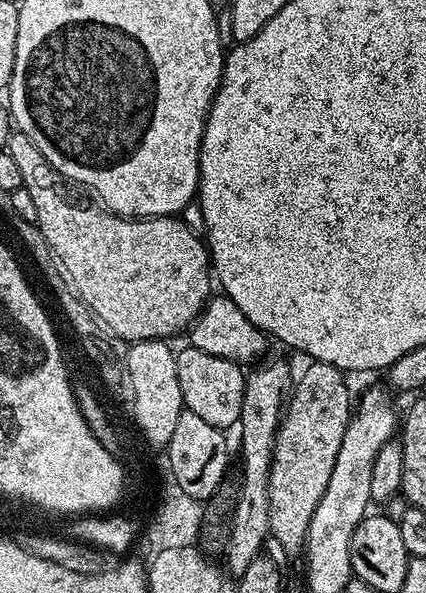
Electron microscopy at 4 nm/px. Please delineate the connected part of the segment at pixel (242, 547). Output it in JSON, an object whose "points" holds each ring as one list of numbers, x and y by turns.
{"points":[[269,359,258,362,245,376,243,409,241,410,241,479,237,492,235,517,231,525,231,541,223,556,229,562,229,571,233,577,247,573,247,565,262,554,261,547,269,535,269,474,273,460,273,446,277,436,277,426,287,402,287,396,294,386,295,379,289,376,289,367,281,359]]}

